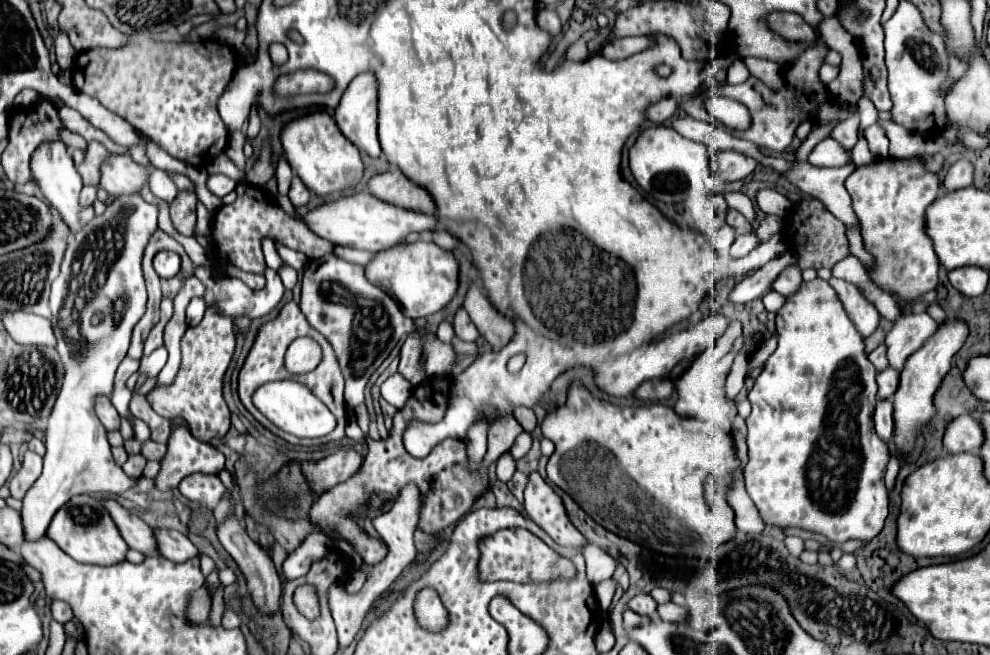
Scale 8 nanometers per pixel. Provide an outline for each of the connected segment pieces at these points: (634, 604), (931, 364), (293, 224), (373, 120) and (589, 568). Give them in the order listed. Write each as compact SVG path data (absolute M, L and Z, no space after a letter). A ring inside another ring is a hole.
M637 595L637 597L633 597L633 599L631 599L629 609L633 609L633 611L635 611L635 613L639 613L639 615L655 617L657 603L653 601L653 597L651 597L651 595Z
M947 319L937 327L937 333L925 341L925 347L921 347L909 361L905 363L905 369L901 371L901 383L899 389L893 397L895 405L895 443L899 445L901 453L907 453L913 447L915 437L919 435L921 425L929 423L931 417L935 415L935 405L933 405L933 395L939 389L945 373L951 369L951 359L953 355L965 345L965 339L969 335L969 327L963 321L953 321Z
M245 183L237 185L237 201L231 205L223 205L215 213L211 235L213 235L219 259L229 259L231 265L243 271L255 271L255 273L263 273L265 269L265 259L261 251L263 237L271 237L273 241L279 241L287 247L295 247L297 251L305 253L309 259L317 259L333 251L333 243L311 233L303 221L289 217L275 199L269 199L261 189L247 187Z
M367 71L357 75L347 91L341 97L341 103L335 109L335 121L341 129L341 133L359 149L365 151L369 157L379 157L381 155L381 147L379 147L379 139L377 139L377 77Z
M585 543L581 547L581 553L585 557L586 574L592 585L597 585L605 579L613 576L615 571L615 559L609 557L603 549L599 549L597 545Z

